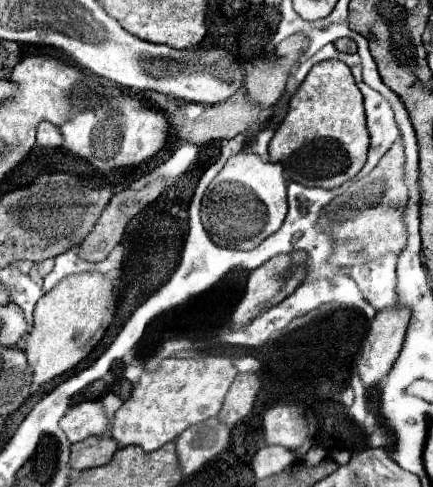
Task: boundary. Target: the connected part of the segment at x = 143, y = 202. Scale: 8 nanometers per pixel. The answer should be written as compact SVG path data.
M155 181L155 183L151 183L151 185L147 185L147 187L139 189L139 191L125 189L125 191L121 191L121 193L115 193L113 199L111 199L111 203L105 207L105 211L103 211L101 217L99 217L99 221L95 223L93 231L91 231L91 233L85 237L85 241L81 243L81 247L79 247L79 257L85 259L85 261L91 261L91 263L103 261L103 259L111 253L111 249L121 241L127 223L129 223L143 207L151 205L151 203L161 195L161 191L163 191L163 189L161 189L161 183Z

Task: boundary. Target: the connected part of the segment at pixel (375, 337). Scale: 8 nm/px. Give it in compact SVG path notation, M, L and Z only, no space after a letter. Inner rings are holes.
M397 305L375 315L359 361L359 375L365 387L377 385L397 361L409 319L411 309Z

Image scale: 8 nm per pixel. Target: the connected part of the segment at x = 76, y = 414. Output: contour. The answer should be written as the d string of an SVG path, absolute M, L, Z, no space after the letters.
M83 401L65 413L59 421L71 443L83 441L89 435L103 435L107 431L107 415L99 401Z

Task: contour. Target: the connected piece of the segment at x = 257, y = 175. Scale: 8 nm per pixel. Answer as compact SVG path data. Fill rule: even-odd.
M253 153L233 155L207 187L201 203L201 219L211 239L221 247L253 249L265 237L279 231L287 215L287 183L281 163L263 161Z

